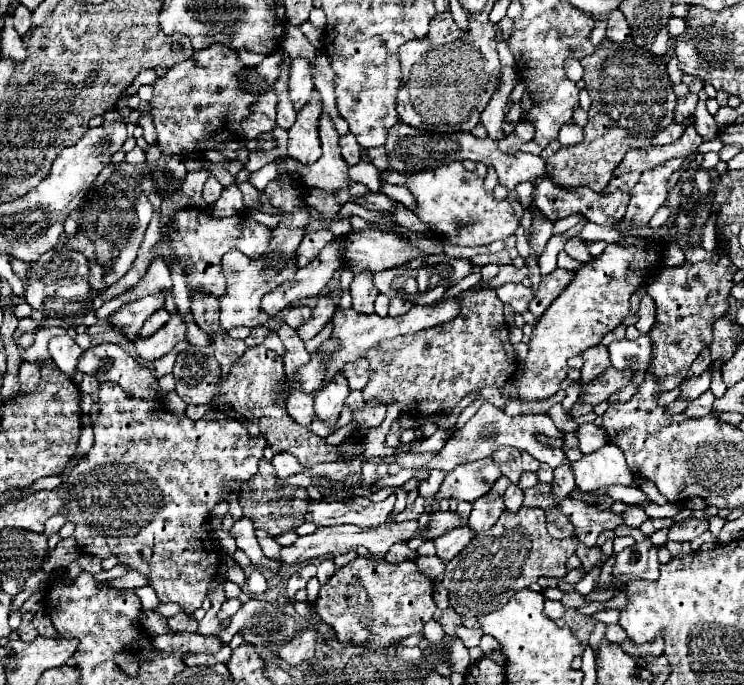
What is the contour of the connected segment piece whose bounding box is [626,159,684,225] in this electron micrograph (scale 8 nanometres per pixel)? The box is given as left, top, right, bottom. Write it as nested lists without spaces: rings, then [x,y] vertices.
[[[670,159],[656,169],[642,173],[636,187],[630,191],[630,203],[626,211],[626,221],[634,225],[644,225],[652,219],[656,209],[666,201],[668,179],[682,169],[684,159]]]

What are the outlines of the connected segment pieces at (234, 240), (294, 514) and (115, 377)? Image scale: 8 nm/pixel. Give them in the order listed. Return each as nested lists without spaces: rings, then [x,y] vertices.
[[[184,209],[180,211],[172,223],[170,223],[170,241],[164,243],[160,241],[152,253],[152,257],[156,255],[164,255],[166,261],[170,259],[170,255],[176,255],[182,263],[184,259],[192,261],[192,275],[188,275],[188,289],[204,289],[208,293],[214,295],[224,295],[224,271],[222,271],[222,257],[224,253],[228,253],[230,249],[238,249],[242,253],[246,253],[248,257],[260,257],[266,253],[266,245],[270,241],[270,229],[262,223],[256,223],[252,217],[248,215],[234,215],[234,217],[226,217],[226,219],[214,219],[208,215],[202,215],[198,209]]]
[[[262,459],[256,477],[252,477],[252,481],[244,481],[244,489],[240,489],[240,505],[242,505],[244,517],[248,517],[256,529],[266,531],[274,539],[280,533],[296,531],[304,523],[304,517],[306,517],[308,505],[310,505],[306,487],[292,487],[292,485],[282,487],[276,481],[278,481],[278,477],[276,477],[272,463]]]
[[[98,343],[98,345],[88,347],[78,359],[78,371],[86,373],[86,375],[94,375],[100,381],[116,381],[118,385],[128,389],[128,393],[132,393],[132,397],[160,397],[162,395],[160,387],[150,387],[156,381],[152,369],[142,365],[132,355],[128,355],[124,351],[124,347],[118,343]]]

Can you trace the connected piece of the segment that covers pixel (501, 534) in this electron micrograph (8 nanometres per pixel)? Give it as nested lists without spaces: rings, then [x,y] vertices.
[[[520,507],[516,513],[504,511],[488,533],[478,533],[472,545],[446,563],[444,587],[450,593],[450,607],[458,615],[480,617],[504,605],[516,591],[530,587],[538,577],[564,577],[566,561],[576,551],[576,537],[554,539],[546,531],[546,511],[540,507]]]

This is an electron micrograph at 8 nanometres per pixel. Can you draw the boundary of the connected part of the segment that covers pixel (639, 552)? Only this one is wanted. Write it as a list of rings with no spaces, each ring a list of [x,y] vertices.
[[[650,539],[636,543],[634,547],[626,547],[622,553],[616,555],[612,575],[626,583],[628,579],[656,579],[658,577],[658,557],[656,547]]]

